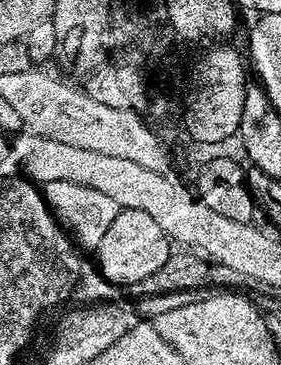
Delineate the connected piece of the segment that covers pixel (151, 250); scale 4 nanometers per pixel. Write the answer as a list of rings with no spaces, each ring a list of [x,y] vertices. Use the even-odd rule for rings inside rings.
[[[119,209],[116,219],[108,226],[108,232],[104,235],[98,247],[94,251],[94,256],[98,261],[97,270],[102,277],[108,279],[114,285],[129,287],[134,282],[139,282],[147,275],[152,275],[157,268],[162,267],[172,252],[172,243],[166,233],[160,231],[160,227],[144,211],[135,209]]]

